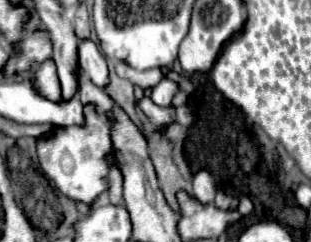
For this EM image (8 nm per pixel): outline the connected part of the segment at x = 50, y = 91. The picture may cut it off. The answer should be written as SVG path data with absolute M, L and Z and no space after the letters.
M45 59L35 69L31 69L27 73L27 79L35 87L35 91L39 91L39 95L43 95L45 99L51 99L57 103L61 101L61 87L59 87L59 77L57 77L53 59Z

